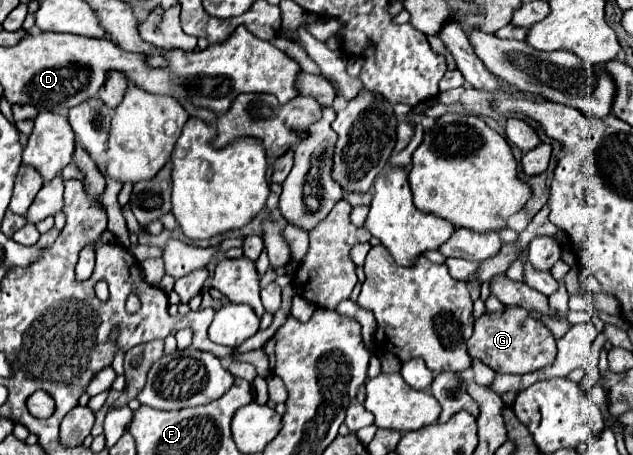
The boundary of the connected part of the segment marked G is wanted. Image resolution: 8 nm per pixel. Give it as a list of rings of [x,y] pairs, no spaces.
[[[502,309],[502,311],[484,311],[474,321],[474,333],[468,341],[468,355],[482,361],[496,373],[524,375],[538,371],[556,359],[556,341],[548,327],[534,319],[524,309]]]

